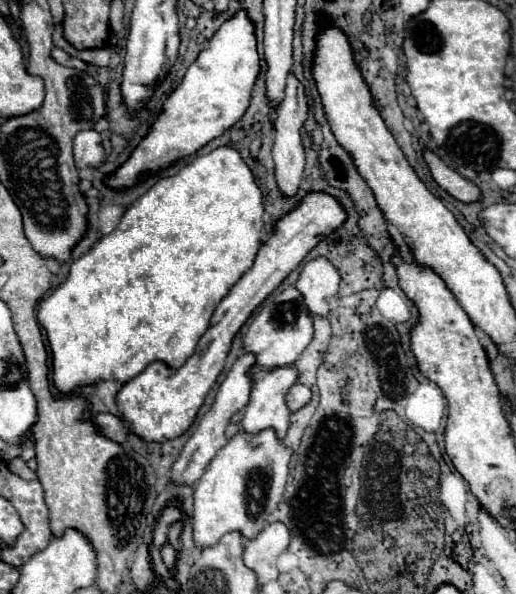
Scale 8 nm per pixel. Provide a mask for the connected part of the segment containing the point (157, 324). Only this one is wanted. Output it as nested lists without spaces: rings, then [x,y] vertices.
[[[229,145],[217,147],[207,155],[199,155],[191,163],[181,167],[175,175],[159,179],[145,195],[141,195],[125,211],[119,225],[109,235],[101,237],[101,241],[87,255],[83,255],[81,259],[71,263],[71,271],[69,271],[67,281],[63,285],[59,285],[49,297],[45,297],[39,303],[37,317],[39,317],[39,323],[43,325],[43,329],[47,331],[47,339],[49,339],[51,351],[53,351],[53,383],[55,383],[55,387],[63,393],[69,393],[79,385],[97,383],[101,379],[119,379],[125,383],[125,381],[133,379],[135,375],[139,375],[153,361],[165,361],[173,369],[179,369],[195,353],[197,341],[209,329],[209,321],[211,321],[211,315],[213,315],[217,303],[221,303],[221,299],[229,293],[233,283],[253,265],[255,255],[257,255],[259,245],[261,245],[263,213],[265,213],[263,191],[255,183],[253,171],[243,161],[241,153]]]

